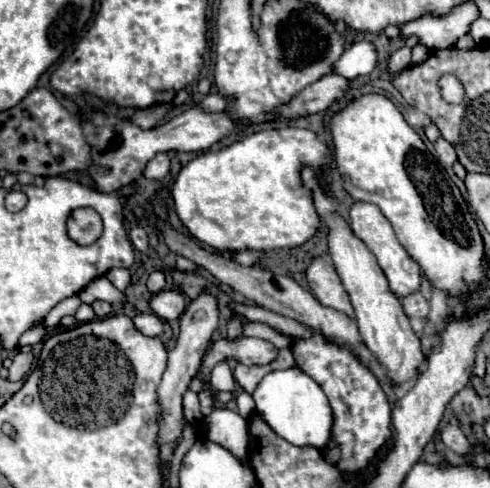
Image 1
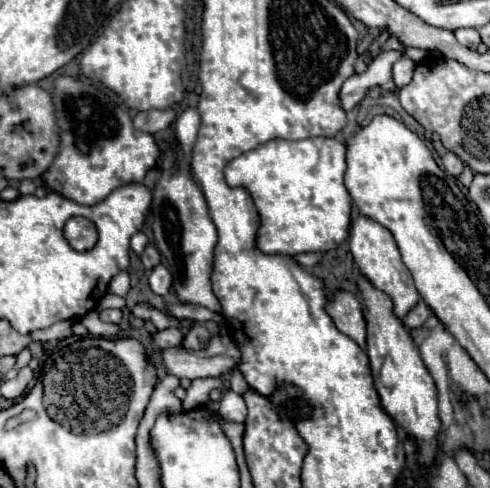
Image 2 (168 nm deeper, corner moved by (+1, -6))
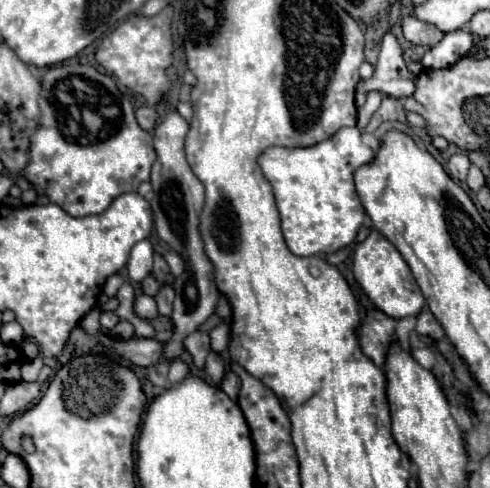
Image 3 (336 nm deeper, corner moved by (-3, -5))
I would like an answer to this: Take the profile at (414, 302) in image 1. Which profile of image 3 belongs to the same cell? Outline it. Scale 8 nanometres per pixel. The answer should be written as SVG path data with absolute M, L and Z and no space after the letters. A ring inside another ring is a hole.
M423 308L423 312L417 316L417 332L431 336L435 342L441 342L445 338L441 324L435 320L435 316L427 308Z

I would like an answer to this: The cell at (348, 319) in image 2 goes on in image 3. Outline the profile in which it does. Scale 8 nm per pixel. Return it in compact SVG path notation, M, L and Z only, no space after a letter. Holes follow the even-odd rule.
M375 310L373 314L369 314L361 328L359 328L359 344L363 348L363 352L379 366L383 368L387 352L389 352L389 344L397 342L395 338L395 320L387 318L385 314L379 314L379 310Z

